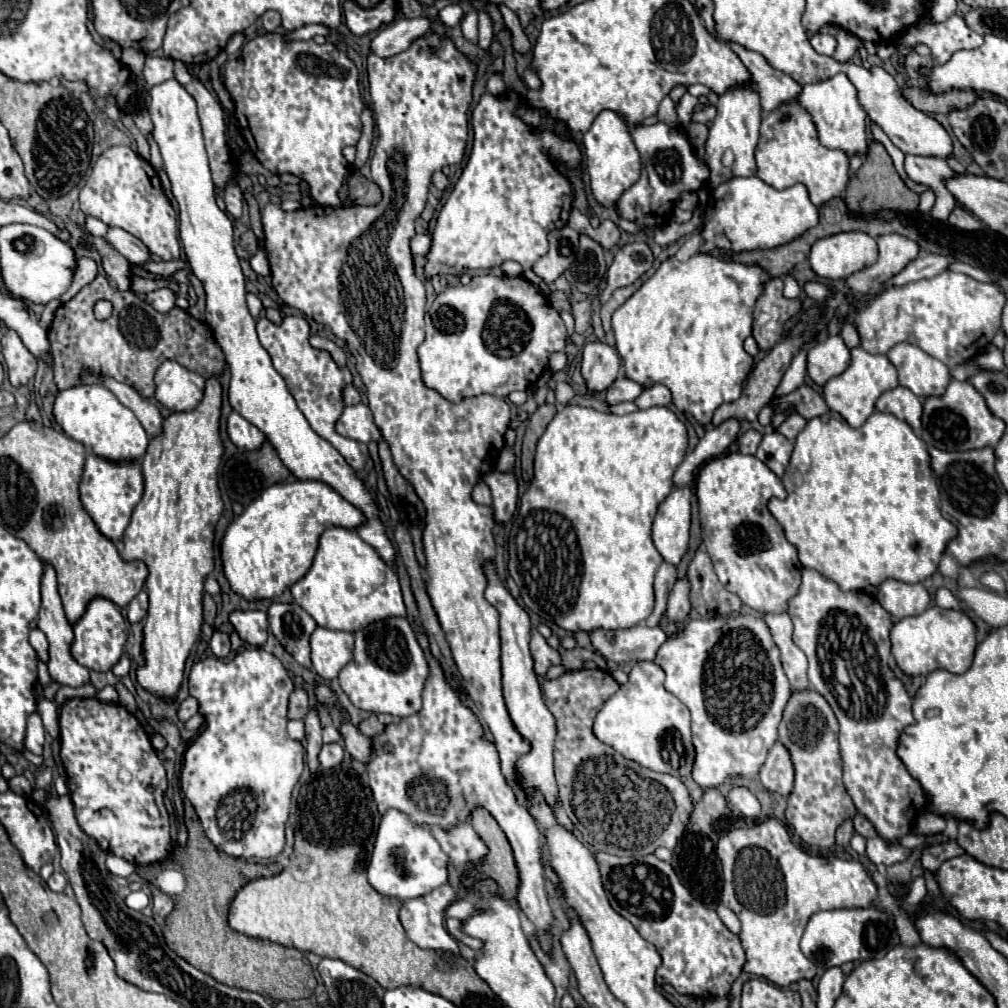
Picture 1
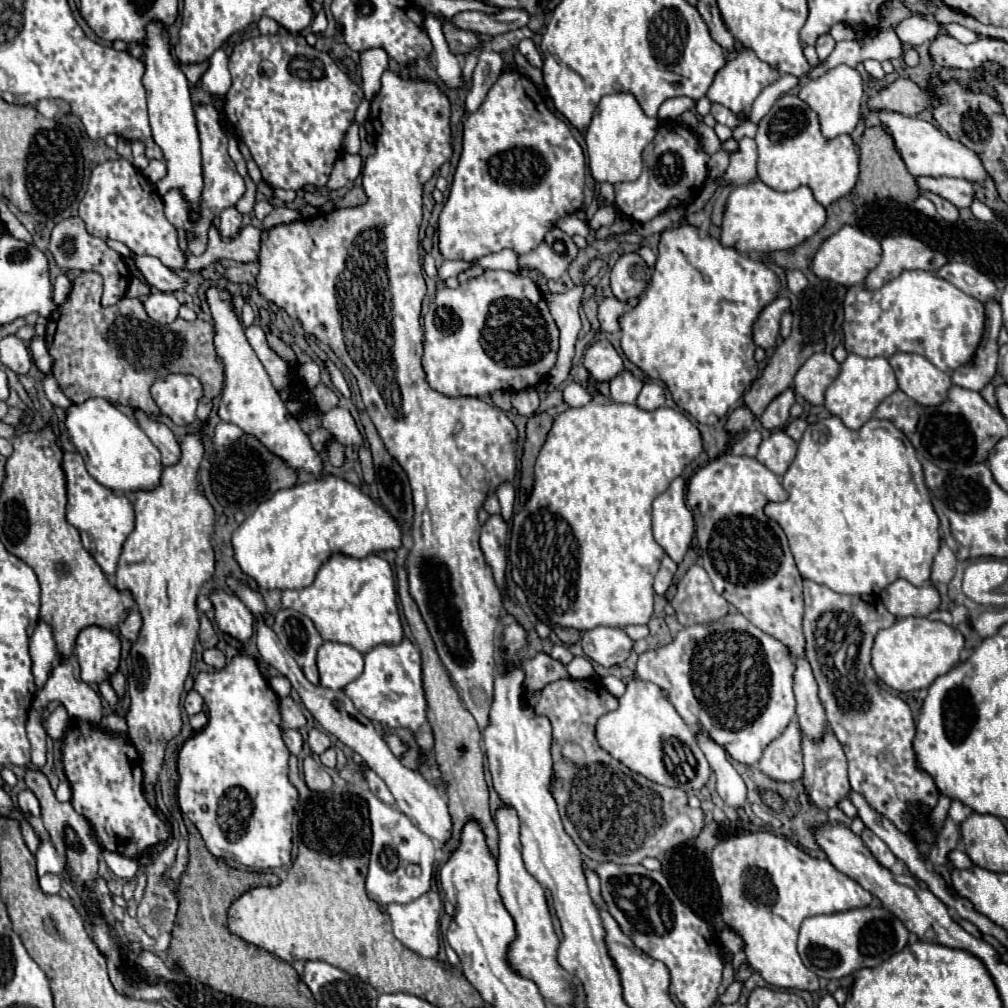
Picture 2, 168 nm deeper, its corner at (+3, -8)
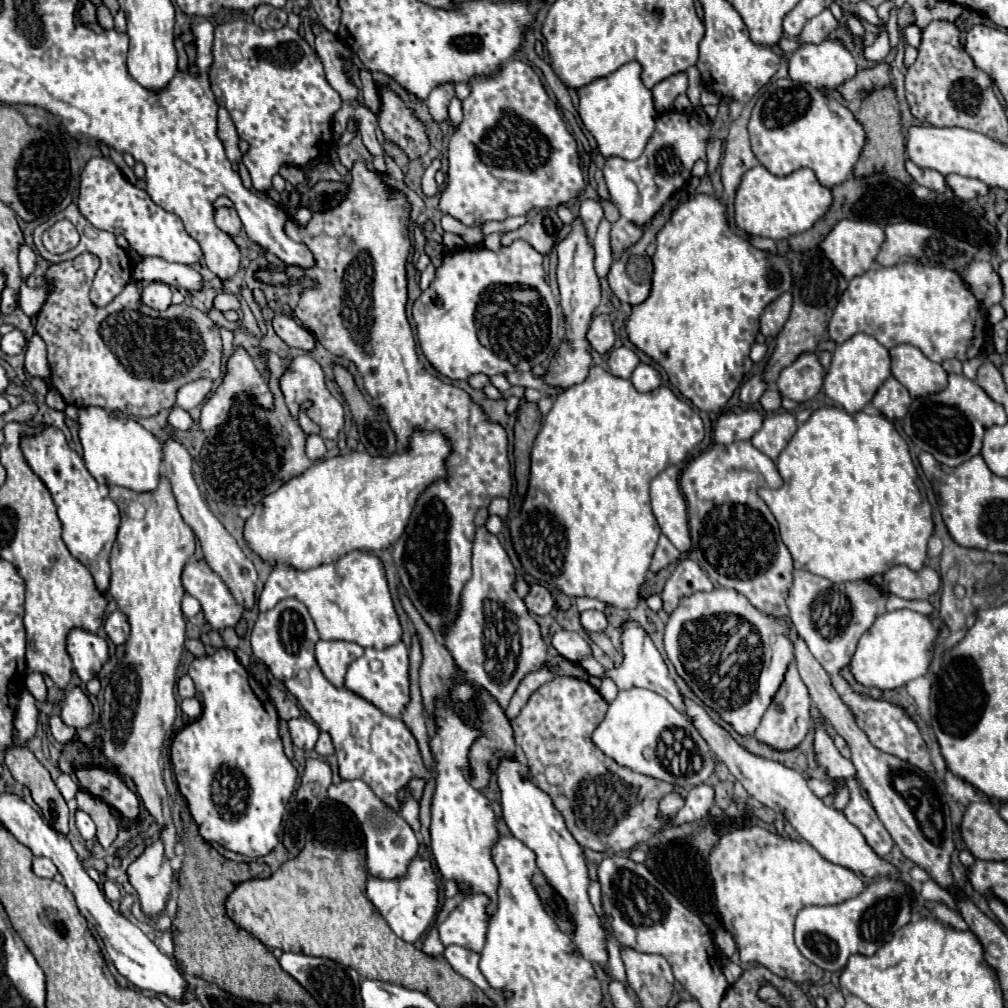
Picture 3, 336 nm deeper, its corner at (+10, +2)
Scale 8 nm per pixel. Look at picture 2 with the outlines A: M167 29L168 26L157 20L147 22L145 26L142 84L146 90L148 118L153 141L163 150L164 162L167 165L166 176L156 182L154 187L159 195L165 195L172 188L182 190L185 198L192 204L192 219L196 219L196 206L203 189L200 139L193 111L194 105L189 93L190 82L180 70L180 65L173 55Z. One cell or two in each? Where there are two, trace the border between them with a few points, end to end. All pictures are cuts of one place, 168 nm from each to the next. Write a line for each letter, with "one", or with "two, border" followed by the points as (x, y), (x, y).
A: one

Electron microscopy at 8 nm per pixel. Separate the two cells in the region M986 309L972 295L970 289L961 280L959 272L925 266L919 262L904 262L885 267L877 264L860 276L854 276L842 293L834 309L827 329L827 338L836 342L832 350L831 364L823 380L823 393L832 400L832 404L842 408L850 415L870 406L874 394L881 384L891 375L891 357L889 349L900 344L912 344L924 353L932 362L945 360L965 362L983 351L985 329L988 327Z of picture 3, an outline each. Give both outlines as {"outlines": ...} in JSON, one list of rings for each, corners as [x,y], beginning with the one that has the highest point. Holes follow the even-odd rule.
{"outlines":[[[[904,262],[895,266],[885,267],[877,264],[860,276],[854,276],[842,293],[834,309],[827,329],[827,338],[836,345],[846,342],[857,333],[873,336],[886,349],[900,344],[912,344],[924,353],[932,362],[943,363],[945,360],[965,362],[983,351],[985,329],[988,327],[986,309],[972,295],[970,289],[961,280],[959,272],[925,266],[919,262]]],[[[857,333],[846,342],[832,350],[831,364],[823,380],[823,393],[832,400],[832,404],[842,408],[850,415],[870,406],[874,394],[881,384],[891,375],[891,357],[889,349],[884,348],[876,338],[868,334]]]]}

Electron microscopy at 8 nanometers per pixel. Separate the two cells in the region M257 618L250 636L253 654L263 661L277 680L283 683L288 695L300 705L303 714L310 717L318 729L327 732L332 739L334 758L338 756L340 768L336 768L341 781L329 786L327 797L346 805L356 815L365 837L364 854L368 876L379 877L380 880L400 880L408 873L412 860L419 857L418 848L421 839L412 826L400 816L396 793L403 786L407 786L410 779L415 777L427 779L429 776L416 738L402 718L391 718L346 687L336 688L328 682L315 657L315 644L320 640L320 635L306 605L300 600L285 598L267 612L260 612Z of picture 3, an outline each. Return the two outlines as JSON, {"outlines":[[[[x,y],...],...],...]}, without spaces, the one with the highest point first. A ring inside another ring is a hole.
{"outlines":[[[[285,598],[267,612],[260,612],[257,618],[250,636],[253,654],[283,683],[303,714],[331,737],[341,780],[364,781],[388,807],[399,811],[396,793],[400,788],[407,786],[412,778],[429,776],[417,740],[403,719],[391,718],[346,687],[336,688],[328,682],[315,657],[315,644],[320,635],[300,600]]],[[[359,779],[341,780],[329,786],[327,797],[346,805],[356,815],[365,837],[366,870],[369,877],[380,880],[400,880],[408,873],[414,858],[419,857],[421,839],[399,811],[388,807],[368,784]]]]}

